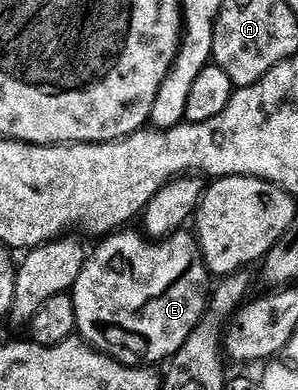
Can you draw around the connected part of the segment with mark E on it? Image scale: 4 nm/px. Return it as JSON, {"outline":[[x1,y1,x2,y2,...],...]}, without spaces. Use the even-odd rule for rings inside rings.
{"outline":[[121,229,104,236,97,248,86,258,71,294,77,318,76,334,90,347,128,367,164,364,191,337,195,325,205,315,211,292,209,267,201,255,196,234,176,230,164,239,154,241,140,230]]}

